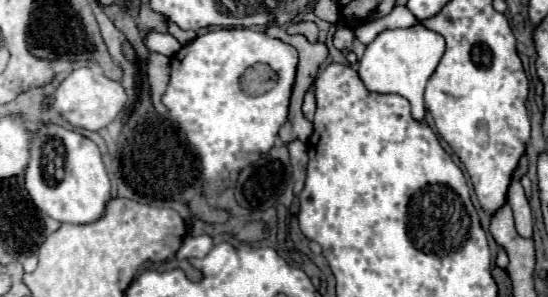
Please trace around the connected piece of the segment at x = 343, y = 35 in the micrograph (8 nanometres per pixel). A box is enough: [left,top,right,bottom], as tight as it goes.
[333,26,355,50]

